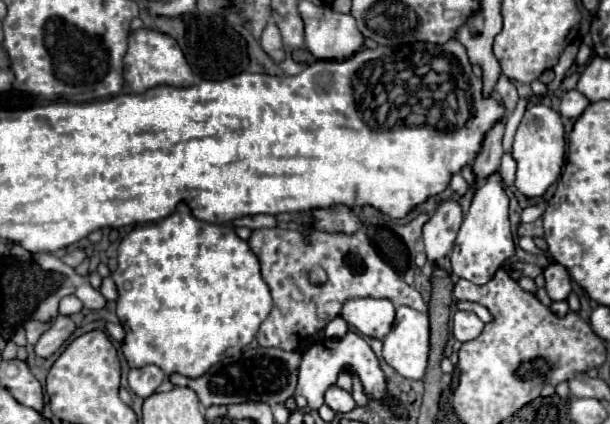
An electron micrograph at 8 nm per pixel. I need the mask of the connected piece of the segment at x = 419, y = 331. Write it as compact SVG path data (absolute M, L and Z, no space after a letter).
M398 307L390 333L384 337L384 361L406 379L422 379L428 363L430 323L428 317Z

